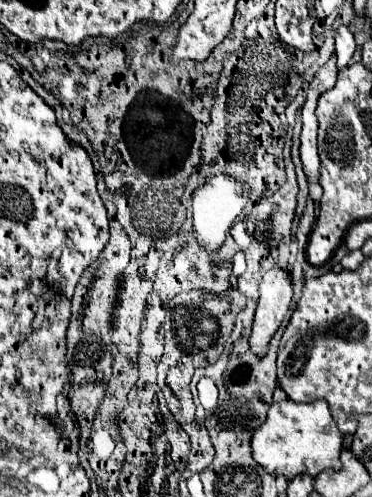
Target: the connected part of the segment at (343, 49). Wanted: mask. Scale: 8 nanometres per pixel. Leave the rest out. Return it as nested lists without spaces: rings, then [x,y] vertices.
[[[339,25],[335,33],[335,55],[337,55],[337,67],[343,69],[349,59],[355,53],[355,35],[349,31],[347,25]]]

